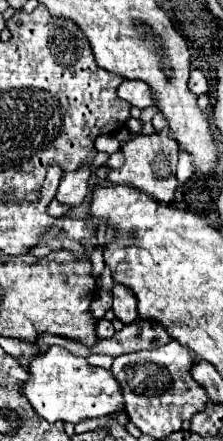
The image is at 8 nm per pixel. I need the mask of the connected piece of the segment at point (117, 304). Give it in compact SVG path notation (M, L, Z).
M114 281L112 295L114 295L114 305L112 305L114 315L116 315L124 325L128 325L130 321L136 321L136 319L138 319L138 311L136 311L134 293L130 293L130 289L128 289L126 285Z

